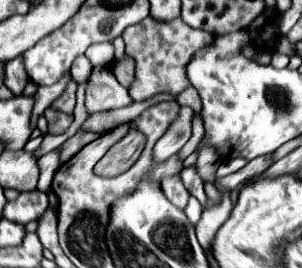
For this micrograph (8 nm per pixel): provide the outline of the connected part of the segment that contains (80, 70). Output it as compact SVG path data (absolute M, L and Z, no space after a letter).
M79 56L77 58L77 64L71 68L71 78L77 82L77 84L83 84L89 76L91 76L91 62L85 58L85 56Z

